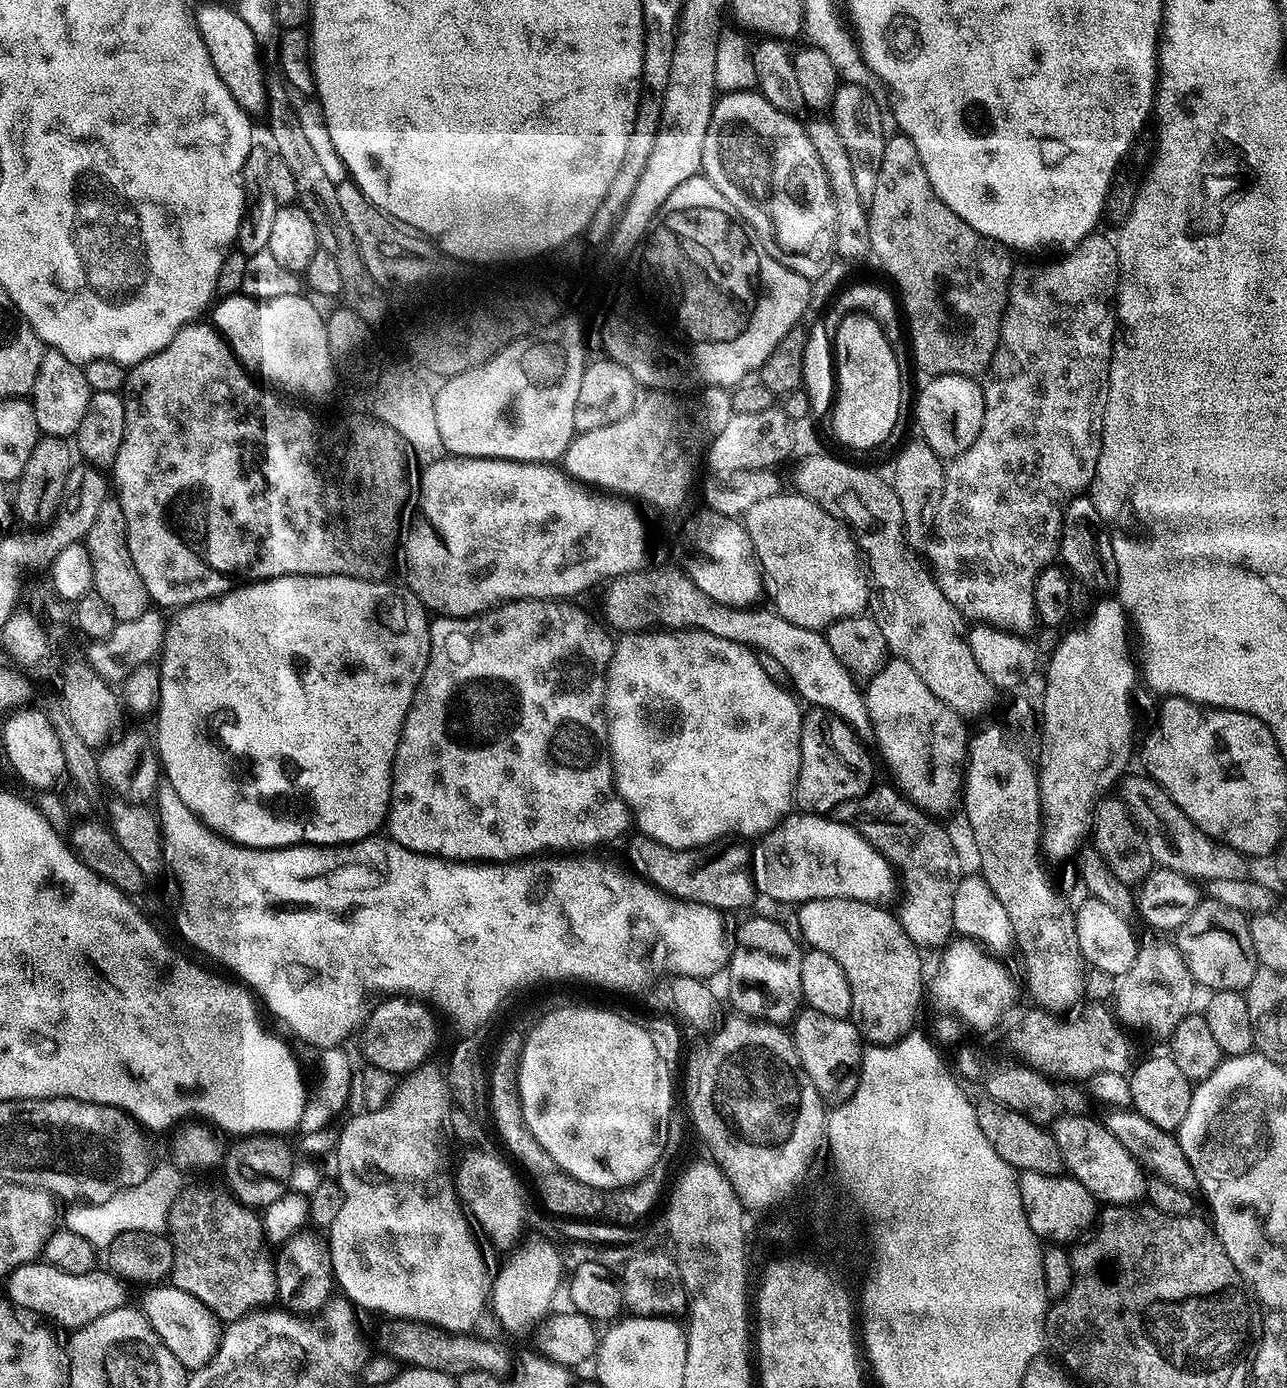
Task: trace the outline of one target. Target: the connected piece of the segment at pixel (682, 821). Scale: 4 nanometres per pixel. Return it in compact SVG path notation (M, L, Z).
M645 630L643 632L630 632L621 635L615 641L612 649L612 661L608 667L608 674L604 677L604 681L606 682L603 703L604 720L608 723L608 752L612 755L612 779L616 786L616 792L624 800L626 807L628 807L635 827L637 824L640 827L637 829L643 835L662 842L662 846L670 846L671 848L703 848L706 844L720 842L728 838L724 836L753 836L753 838L759 838L764 833L771 832L785 816L793 811L794 801L796 799L796 783L798 782L798 774L800 773L800 722L802 719L802 704L785 685L774 683L770 678L770 674L766 674L766 670L762 670L759 655L753 649L747 648L745 644L729 642L726 638L717 638L715 634L706 634L699 630Z

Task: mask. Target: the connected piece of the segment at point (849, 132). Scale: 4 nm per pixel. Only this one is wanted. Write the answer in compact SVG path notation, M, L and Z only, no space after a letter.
M841 83L836 90L836 97L830 109L830 119L838 130L838 138L842 138L842 146L846 146L846 154L850 154L850 170L854 174L854 187L858 190L858 198L866 205L874 198L874 189L878 183L878 166L882 166L882 150L885 138L882 132L884 116L876 100L868 88Z

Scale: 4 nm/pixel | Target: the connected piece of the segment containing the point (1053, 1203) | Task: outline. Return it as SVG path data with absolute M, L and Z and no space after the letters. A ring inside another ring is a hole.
M1020 1172L1018 1179L1022 1206L1030 1222L1030 1230L1034 1230L1034 1234L1039 1236L1041 1241L1064 1246L1067 1245L1067 1240L1075 1241L1079 1232L1087 1233L1093 1227L1098 1216L1098 1201L1090 1194L1090 1190L1086 1190L1086 1186L1082 1186L1082 1182L1078 1182L1073 1176Z

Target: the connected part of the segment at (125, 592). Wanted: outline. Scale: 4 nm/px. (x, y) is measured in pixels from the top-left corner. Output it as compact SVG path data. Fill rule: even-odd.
M110 498L102 502L102 507L98 509L98 514L94 518L94 526L90 526L88 531L86 543L92 567L93 589L102 594L106 606L114 610L116 621L139 618L143 612L149 611L148 591L134 566L134 558L130 558L126 538L126 514L122 514L119 500Z

